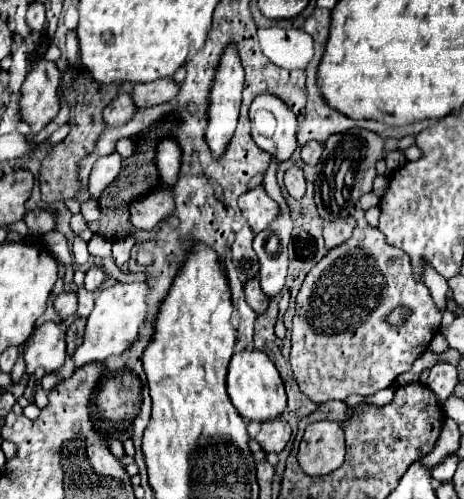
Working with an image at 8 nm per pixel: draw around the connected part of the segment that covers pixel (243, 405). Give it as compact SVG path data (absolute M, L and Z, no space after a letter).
M241 351L235 353L231 357L229 363L229 375L227 375L227 393L231 397L231 403L235 405L237 413L245 419L245 421L269 421L269 419L277 419L287 403L287 395L285 395L285 385L283 379L279 375L279 371L275 369L273 361L263 353L263 351Z

